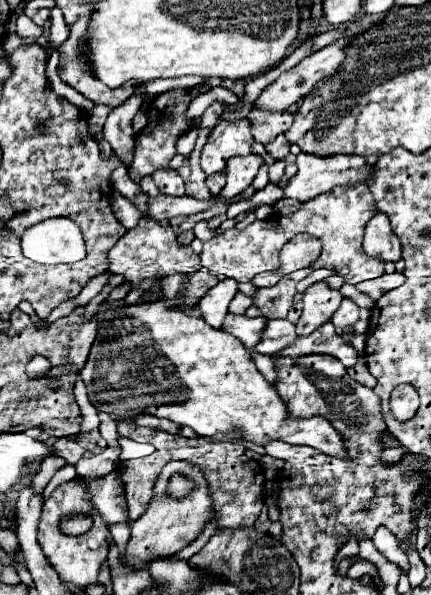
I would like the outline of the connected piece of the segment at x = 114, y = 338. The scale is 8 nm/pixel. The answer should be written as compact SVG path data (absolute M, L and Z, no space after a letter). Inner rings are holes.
M165 301L109 305L103 321L99 323L99 331L91 347L89 359L81 369L81 379L87 385L89 401L93 405L99 405L101 409L107 407L109 413L129 415L129 411L133 411L133 415L149 413L155 417L167 417L179 425L191 427L201 439L213 439L217 433L223 433L227 439L231 439L233 429L237 427L243 431L243 441L261 447L271 439L283 439L293 445L311 445L333 457L347 457L341 435L333 429L333 425L329 425L327 419L311 417L295 421L287 417L285 403L277 395L275 387L269 385L265 377L257 371L251 353L243 347L243 343L237 343L233 335L227 335L221 329L209 327L201 317L189 315L181 309L173 309ZM163 355L173 369L163 369Z

